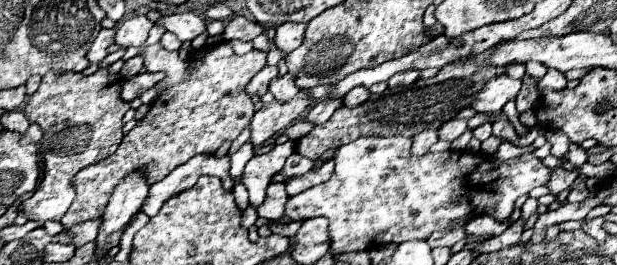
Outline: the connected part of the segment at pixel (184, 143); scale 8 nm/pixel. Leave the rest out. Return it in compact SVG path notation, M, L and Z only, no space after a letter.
M155 42L151 46L143 46L139 56L143 56L145 70L165 72L161 84L155 86L159 88L159 94L151 102L149 112L137 120L137 126L123 138L113 156L83 168L75 176L73 182L77 196L61 218L65 228L75 222L101 216L113 188L131 172L143 172L147 184L153 184L179 164L191 160L195 154L215 154L223 142L235 140L255 114L245 86L265 66L265 52L251 50L245 56L237 56L229 44L219 42L193 50L187 60L181 60L179 52L169 52L161 46L161 42Z

